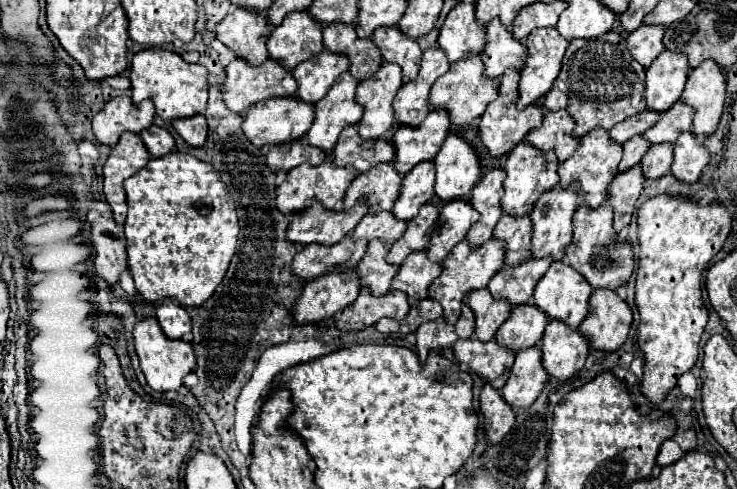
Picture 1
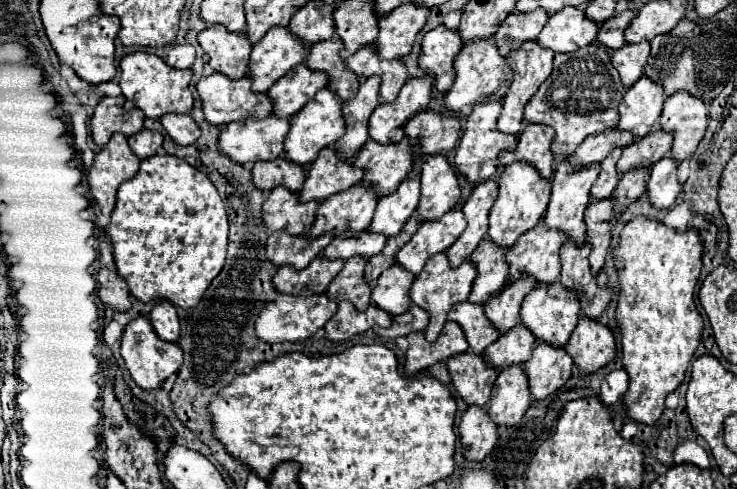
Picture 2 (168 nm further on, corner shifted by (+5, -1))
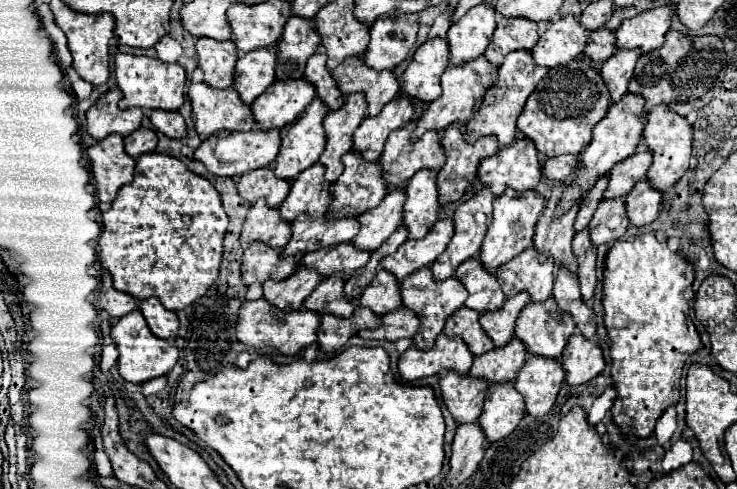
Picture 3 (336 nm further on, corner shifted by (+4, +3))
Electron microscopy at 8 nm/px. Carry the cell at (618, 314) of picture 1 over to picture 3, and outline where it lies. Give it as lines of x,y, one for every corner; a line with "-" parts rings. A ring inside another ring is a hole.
571,335
561,355
561,363
567,371
567,383
581,385
603,371
603,349
597,341
589,341
583,335

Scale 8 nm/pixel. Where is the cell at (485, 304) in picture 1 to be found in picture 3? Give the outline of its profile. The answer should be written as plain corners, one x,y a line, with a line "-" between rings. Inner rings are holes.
461,307
453,315
449,315
443,333
449,337
453,335
461,337
469,345
473,355
487,353
489,349
495,347
495,343
489,339
489,335
479,325
479,313
469,307

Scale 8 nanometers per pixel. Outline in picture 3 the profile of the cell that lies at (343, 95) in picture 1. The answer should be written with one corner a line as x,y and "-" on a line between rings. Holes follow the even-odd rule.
315,97
309,103
309,107
297,117
297,121
287,123
281,129
281,149
279,149
277,165
275,165
277,177
283,177
283,179
291,181
303,169
307,169
307,167
311,167
313,163
319,161
319,157
321,157
321,153
325,151
325,145
327,145
327,137
325,137
325,129
323,129
323,119
325,119
327,113
329,113
329,107
325,103
321,103
321,99

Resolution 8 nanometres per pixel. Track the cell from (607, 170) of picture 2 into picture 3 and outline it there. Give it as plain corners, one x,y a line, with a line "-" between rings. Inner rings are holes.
603,175
601,179
597,179
595,187
587,193
587,197
585,197
585,201
583,201
583,205
581,205
579,213
577,213
575,231
581,231
581,229
585,229
585,227
589,225
595,209
597,209
599,203
601,203
601,197
603,197
603,193
605,193
605,189
607,189
607,183
609,183
609,175

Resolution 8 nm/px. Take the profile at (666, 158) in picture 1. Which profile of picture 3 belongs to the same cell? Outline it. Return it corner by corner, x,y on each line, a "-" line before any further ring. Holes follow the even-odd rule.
623,197
603,199
589,223
591,241
595,247
609,241
617,241
627,229
629,229
629,217

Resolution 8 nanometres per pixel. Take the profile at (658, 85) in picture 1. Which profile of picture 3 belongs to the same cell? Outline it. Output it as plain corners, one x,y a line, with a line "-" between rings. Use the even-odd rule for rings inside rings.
625,93
617,103
613,103
609,107
609,115
605,115
605,119
601,119
597,123
597,127
593,129
593,139
589,143
589,147
579,155
583,173
579,173
571,185
565,189
565,197
561,197
557,215
561,215
565,209
569,209
573,203
577,203
587,191
589,187
593,187
593,183
611,171
611,167
623,159
627,159
629,155
635,153
635,149
639,147
641,139
643,139
643,129
645,129
645,121
647,121
647,113
645,113
645,99
641,95
633,95
633,93

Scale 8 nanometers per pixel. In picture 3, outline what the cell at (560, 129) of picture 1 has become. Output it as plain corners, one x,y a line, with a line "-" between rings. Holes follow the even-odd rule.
527,137
515,139
513,145
503,147
499,153
485,157
479,165
479,181
483,181
495,195
507,187
515,191
535,189
541,181
541,159
535,143

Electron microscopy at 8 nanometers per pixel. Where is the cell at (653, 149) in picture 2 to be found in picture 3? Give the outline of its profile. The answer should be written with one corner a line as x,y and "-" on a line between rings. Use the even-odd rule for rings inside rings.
641,149
629,159
623,159
621,163
617,163
617,167
613,167
609,173
611,179
603,197
627,195
633,189
633,185
647,175
651,163
653,163
653,153
649,149

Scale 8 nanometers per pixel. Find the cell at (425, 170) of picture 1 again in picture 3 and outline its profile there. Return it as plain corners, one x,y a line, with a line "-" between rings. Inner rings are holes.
393,189
377,207
361,213
361,231
353,237
355,247
375,251
385,239
389,239
397,231
397,227
401,227
405,201
405,189

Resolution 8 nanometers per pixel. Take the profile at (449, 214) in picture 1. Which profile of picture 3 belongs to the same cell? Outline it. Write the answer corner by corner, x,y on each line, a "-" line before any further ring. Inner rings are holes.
441,219
431,227
431,231
423,239
409,239
395,253
385,257
381,261
381,267
397,275
399,281
403,281
419,267
431,265
445,251
453,233
455,233
453,219

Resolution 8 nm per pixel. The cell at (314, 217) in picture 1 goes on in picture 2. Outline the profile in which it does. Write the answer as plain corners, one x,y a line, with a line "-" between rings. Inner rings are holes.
274,231
266,239
268,261
276,267
290,265
294,269
304,269
308,263
322,253
322,249
332,241
332,235
322,235
314,241
306,237
290,237
286,231

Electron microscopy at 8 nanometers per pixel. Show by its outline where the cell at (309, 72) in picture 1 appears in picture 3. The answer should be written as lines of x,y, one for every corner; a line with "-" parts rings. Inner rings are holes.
303,77
275,81
273,85
267,87
263,95
255,99
251,111
257,119
259,129
267,131
293,123
305,111
313,97
315,97
313,83
309,83

